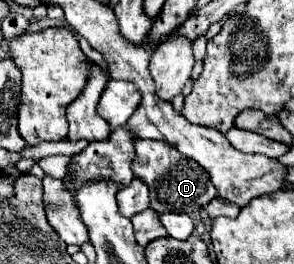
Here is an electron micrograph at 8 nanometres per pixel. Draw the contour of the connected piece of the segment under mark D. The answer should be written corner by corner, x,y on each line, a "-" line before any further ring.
135,140
135,150
137,156
133,162
133,174
147,184
151,194
151,208
155,212
195,214
217,196
209,174
195,160
181,156
173,146
157,140

